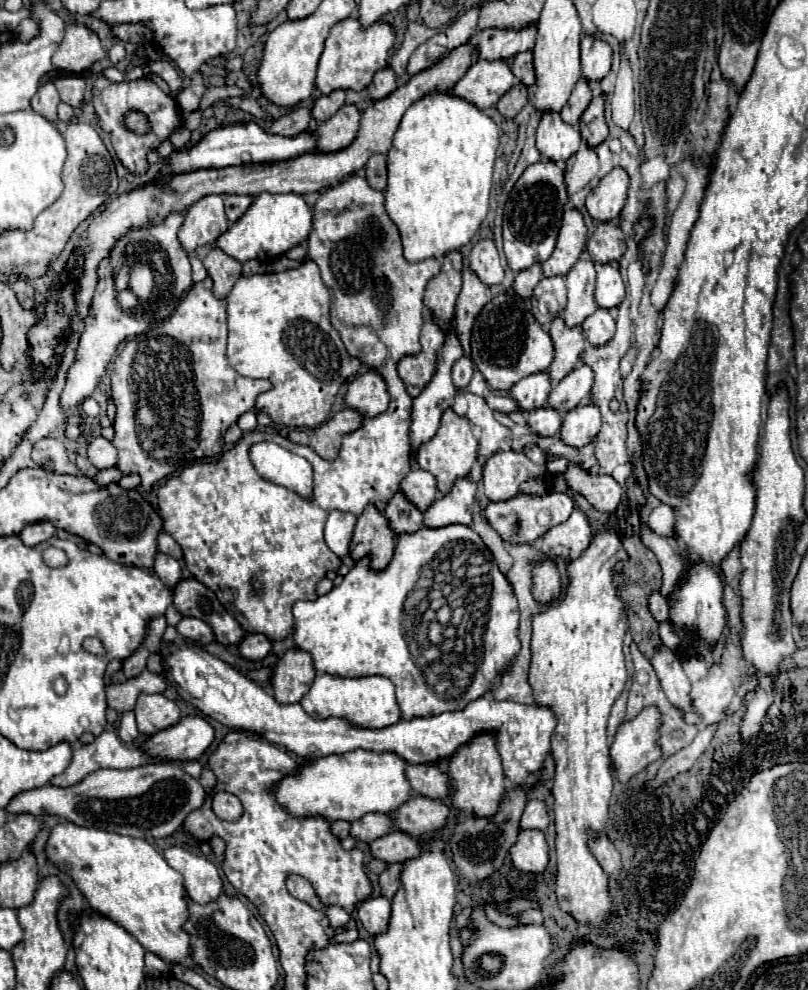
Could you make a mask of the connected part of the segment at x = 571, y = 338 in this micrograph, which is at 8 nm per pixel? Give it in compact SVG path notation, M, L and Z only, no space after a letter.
M562 318L552 320L548 334L554 342L554 360L548 374L550 374L550 380L556 384L576 368L582 352L586 350L586 340L582 336L580 326L568 328L564 326Z

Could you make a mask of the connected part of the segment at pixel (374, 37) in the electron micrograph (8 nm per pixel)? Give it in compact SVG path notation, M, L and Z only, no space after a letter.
M346 18L342 22L338 22L336 26L332 26L332 30L326 38L324 52L318 62L316 80L314 80L316 88L322 94L330 94L340 88L342 90L346 90L346 88L364 90L372 82L374 72L388 66L388 56L390 56L392 44L394 44L394 32L384 22L376 22L366 30L354 18Z

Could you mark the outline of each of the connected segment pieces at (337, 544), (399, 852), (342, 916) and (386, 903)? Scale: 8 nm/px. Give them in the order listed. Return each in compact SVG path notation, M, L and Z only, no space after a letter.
M334 510L328 516L326 522L326 544L328 548L336 554L336 556L348 556L348 546L350 546L350 538L356 526L356 516L348 514L348 512L338 512Z
M390 832L370 844L370 852L374 858L394 864L394 862L404 862L412 860L420 854L416 838L404 834L404 832Z
M326 906L326 908L324 908L324 914L328 916L332 928L340 928L340 926L344 926L344 924L348 922L348 918L350 918L348 912L346 912L344 908L340 908L340 906Z
M368 898L358 906L358 920L370 934L380 934L388 928L390 920L390 900L388 898Z

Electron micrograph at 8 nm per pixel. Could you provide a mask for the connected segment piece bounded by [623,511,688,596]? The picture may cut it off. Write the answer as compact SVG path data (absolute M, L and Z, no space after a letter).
M628 511L623 515L624 521L638 532L640 540L656 554L660 566L662 566L662 596L668 596L674 588L680 576L684 574L684 566L688 566L688 558L684 558L678 550L678 544L674 538L668 536L658 536L654 530L641 523L637 512Z

